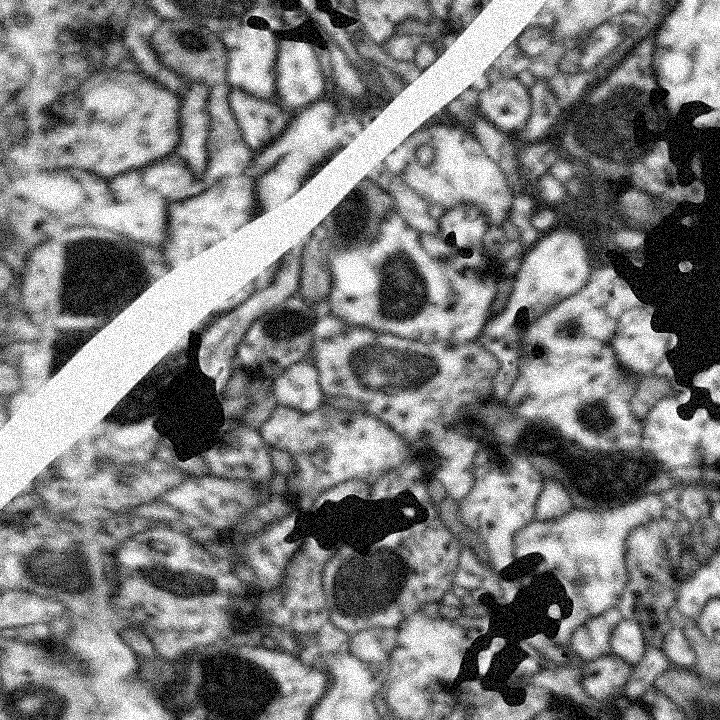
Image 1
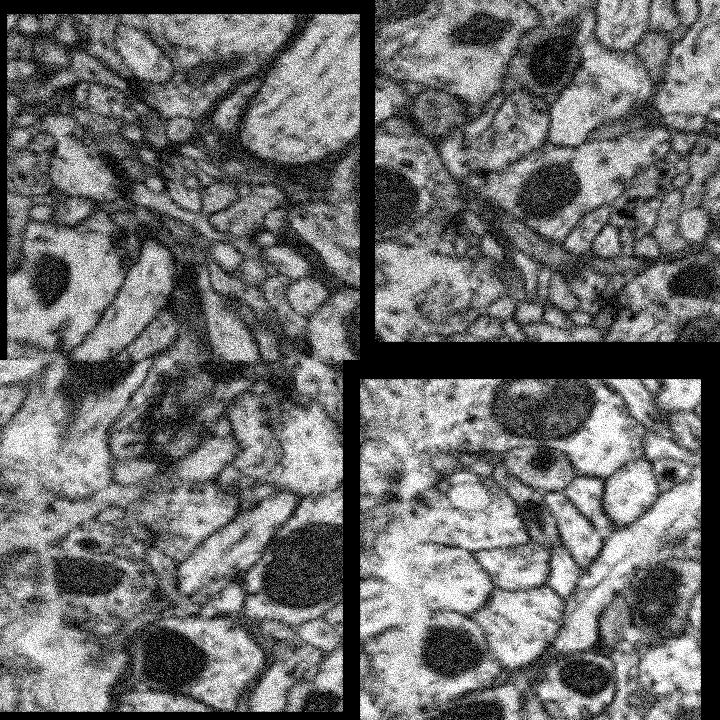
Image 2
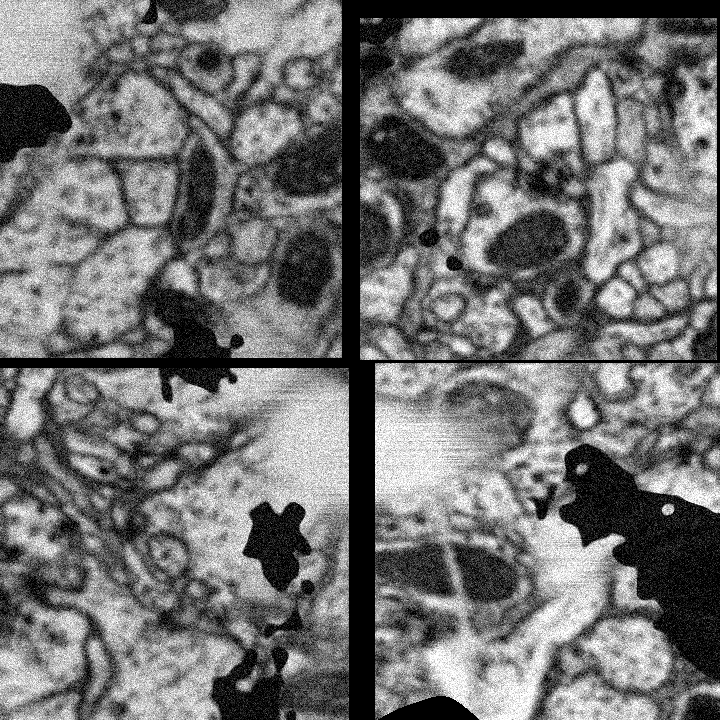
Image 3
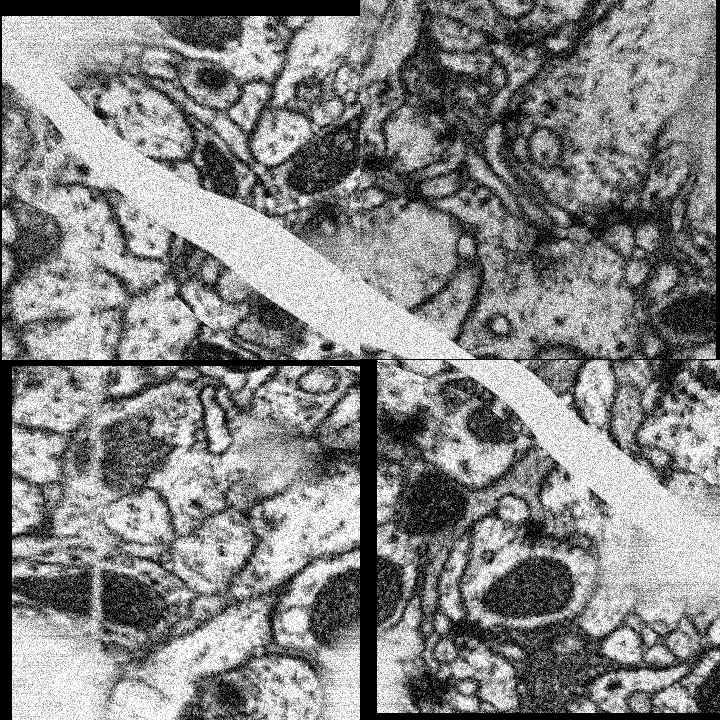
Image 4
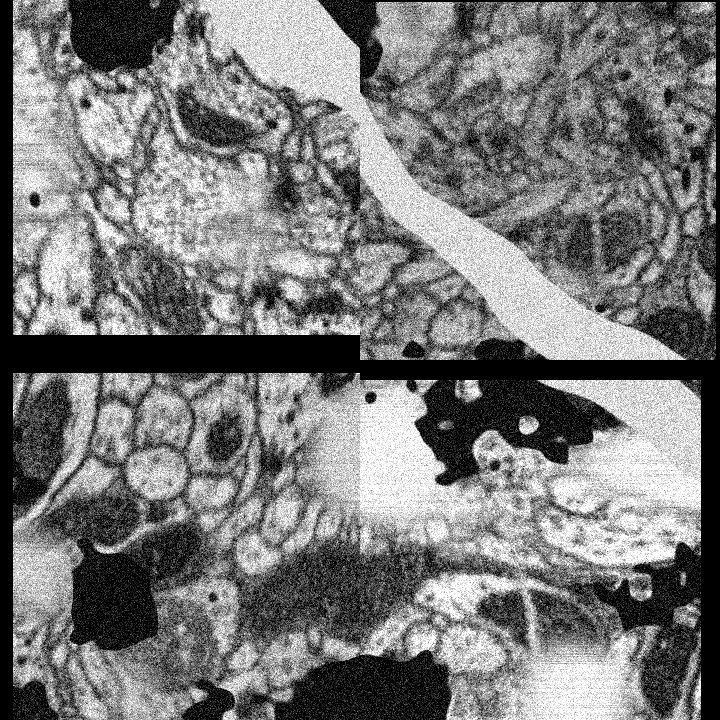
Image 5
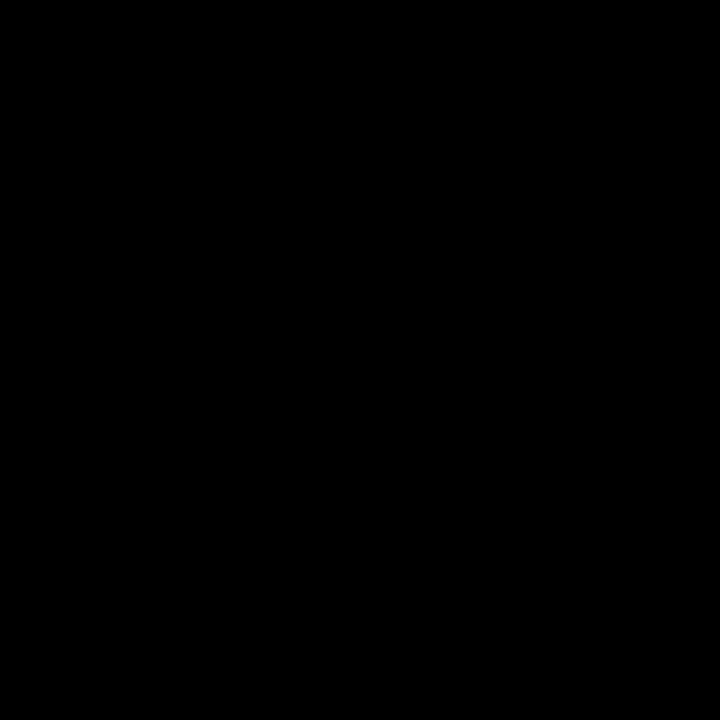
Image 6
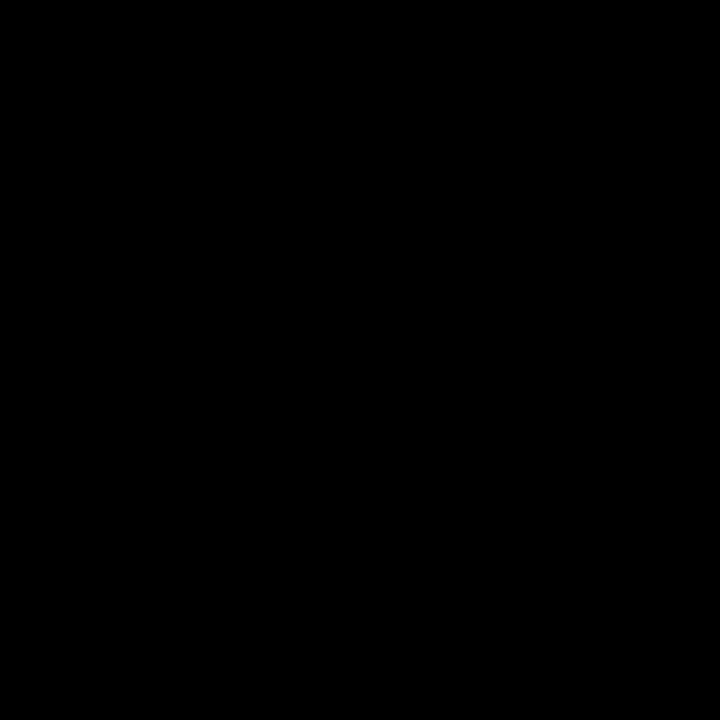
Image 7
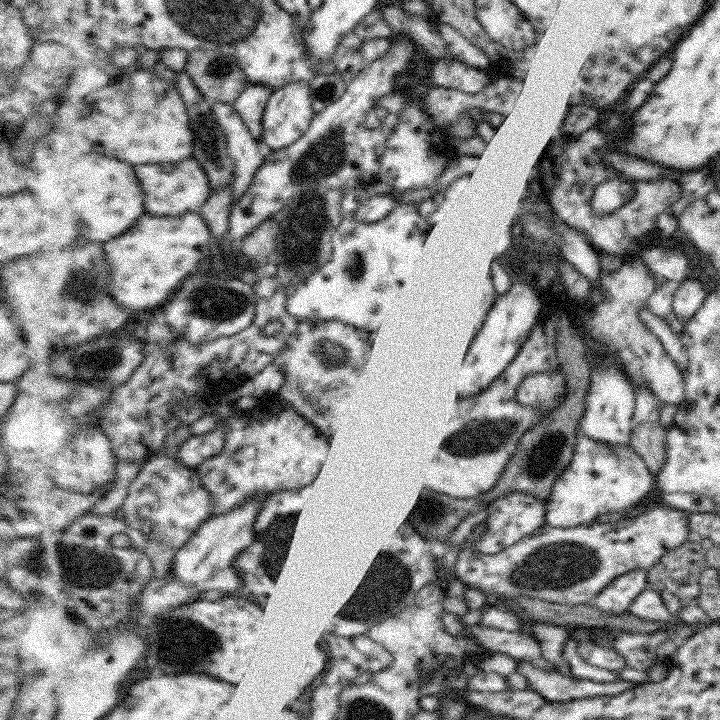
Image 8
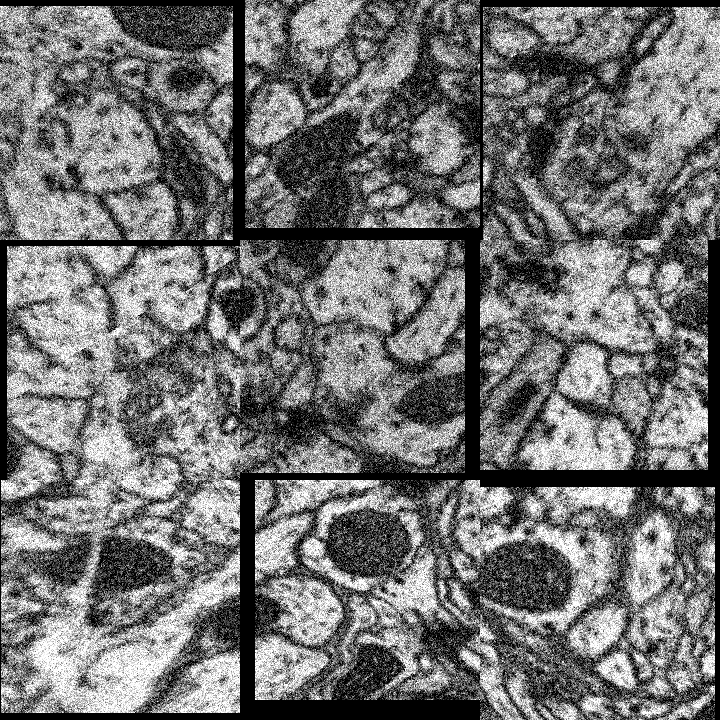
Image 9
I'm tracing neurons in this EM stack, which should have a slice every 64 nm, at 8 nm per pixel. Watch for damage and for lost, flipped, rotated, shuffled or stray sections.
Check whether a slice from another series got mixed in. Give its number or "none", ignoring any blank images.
5

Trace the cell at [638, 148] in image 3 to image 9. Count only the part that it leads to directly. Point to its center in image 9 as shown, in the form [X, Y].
[632, 397]

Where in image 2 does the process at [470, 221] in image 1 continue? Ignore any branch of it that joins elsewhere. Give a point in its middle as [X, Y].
[69, 212]

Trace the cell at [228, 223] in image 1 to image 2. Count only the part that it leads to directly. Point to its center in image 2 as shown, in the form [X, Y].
[524, 623]

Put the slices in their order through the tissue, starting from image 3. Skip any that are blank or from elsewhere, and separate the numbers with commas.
3, 4, 9, 8, 2, 1

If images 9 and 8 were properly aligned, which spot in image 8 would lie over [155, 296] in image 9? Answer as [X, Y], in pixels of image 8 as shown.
[144, 259]

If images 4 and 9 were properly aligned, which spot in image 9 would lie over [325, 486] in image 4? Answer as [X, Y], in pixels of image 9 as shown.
[299, 456]

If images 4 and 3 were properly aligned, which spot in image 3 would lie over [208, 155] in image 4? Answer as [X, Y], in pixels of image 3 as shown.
[194, 149]

